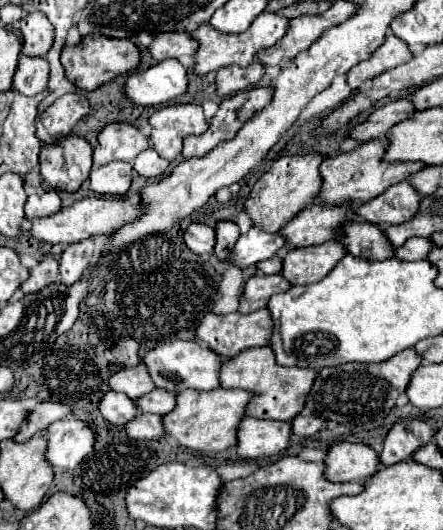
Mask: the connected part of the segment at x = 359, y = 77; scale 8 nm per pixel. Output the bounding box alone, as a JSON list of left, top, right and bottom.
[348,33,412,89]

